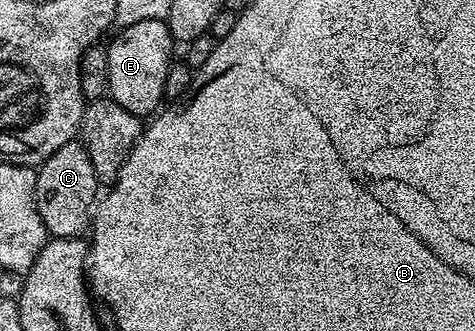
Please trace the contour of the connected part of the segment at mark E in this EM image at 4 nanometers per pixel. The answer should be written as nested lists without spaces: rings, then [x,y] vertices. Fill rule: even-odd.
[[[165,20],[132,22],[125,25],[121,31],[122,33],[106,48],[110,83],[108,96],[120,106],[124,106],[124,110],[146,118],[159,107],[158,103],[163,103],[168,70],[175,59],[176,41],[171,36]],[[150,111],[152,112],[149,114]]]

